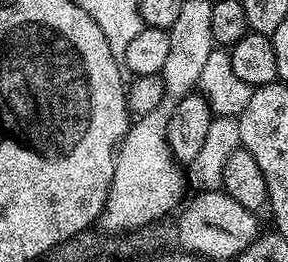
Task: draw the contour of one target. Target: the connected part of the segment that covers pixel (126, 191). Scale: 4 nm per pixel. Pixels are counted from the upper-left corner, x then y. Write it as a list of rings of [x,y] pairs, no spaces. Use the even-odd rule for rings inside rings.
[[[162,108],[141,115],[122,139],[114,159],[114,175],[108,200],[100,219],[100,226],[111,230],[114,233],[111,235],[126,236],[131,233],[129,230],[142,230],[161,218],[169,219],[187,197],[187,175],[170,153],[170,145],[166,139],[167,117],[167,111]]]

